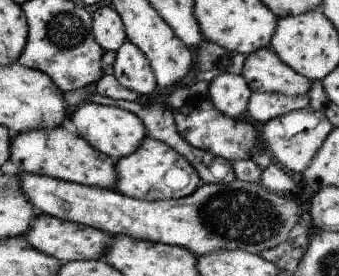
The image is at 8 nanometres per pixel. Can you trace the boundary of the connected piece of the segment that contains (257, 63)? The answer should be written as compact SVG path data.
M270 46L247 55L241 74L248 82L252 93L307 95L313 83L288 67Z

